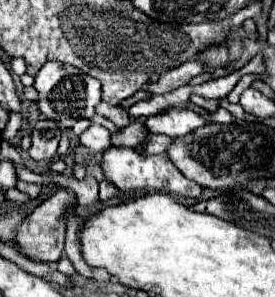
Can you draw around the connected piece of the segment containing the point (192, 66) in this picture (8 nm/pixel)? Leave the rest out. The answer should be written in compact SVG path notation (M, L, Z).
M189 60L185 64L181 64L179 68L175 70L169 70L165 72L155 84L149 84L147 90L151 94L165 94L165 92L171 92L183 84L189 84L189 80L201 72L207 70L207 64L203 64L201 60Z

